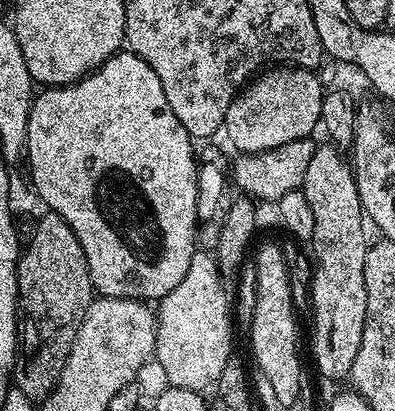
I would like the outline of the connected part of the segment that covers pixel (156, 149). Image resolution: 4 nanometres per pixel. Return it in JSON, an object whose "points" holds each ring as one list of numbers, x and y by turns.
{"points":[[118,52,111,55,98,70,72,82,70,86,54,86,40,91,33,99,33,107,29,109,29,123,25,137,24,153,29,158,27,177,42,203,52,213,58,214,75,232,79,244,83,248,83,256,87,256,87,268,91,272,94,291,102,298,136,298,138,300,163,299,175,288,190,267,192,254,199,250,197,241,197,159,195,142,179,124,175,112,171,112,171,104,167,104,167,96,163,96,163,84,159,84,159,76,151,72,151,64,147,64,137,54]]}

